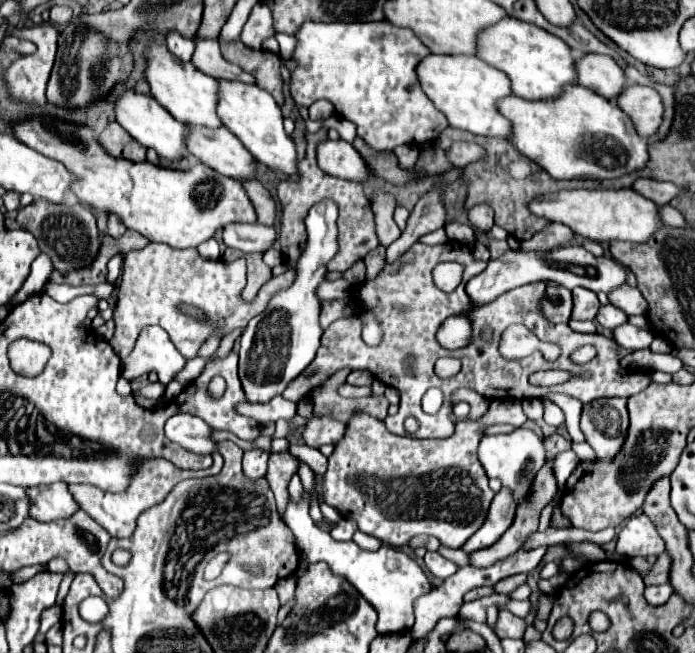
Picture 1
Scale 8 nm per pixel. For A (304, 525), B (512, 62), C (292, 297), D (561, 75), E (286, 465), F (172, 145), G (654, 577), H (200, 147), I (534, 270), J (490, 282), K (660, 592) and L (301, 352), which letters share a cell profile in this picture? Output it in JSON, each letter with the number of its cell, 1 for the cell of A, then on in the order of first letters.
{"A":1,"B":2,"C":3,"D":2,"E":4,"F":5,"G":6,"H":7,"I":8,"J":8,"K":9,"L":3}

